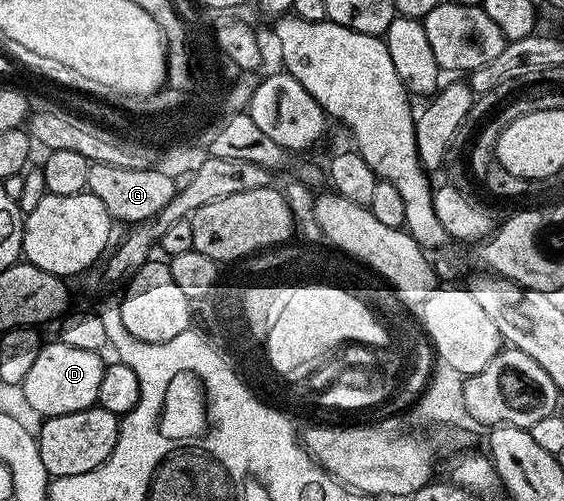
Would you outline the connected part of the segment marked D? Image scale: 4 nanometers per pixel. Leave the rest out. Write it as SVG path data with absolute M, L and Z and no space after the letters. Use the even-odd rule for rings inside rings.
M57 339L51 341L51 345L50 342L43 344L28 375L24 375L22 380L23 393L29 406L38 411L43 419L91 409L98 404L100 379L104 379L107 367L107 362L102 361L103 354L80 351Z

